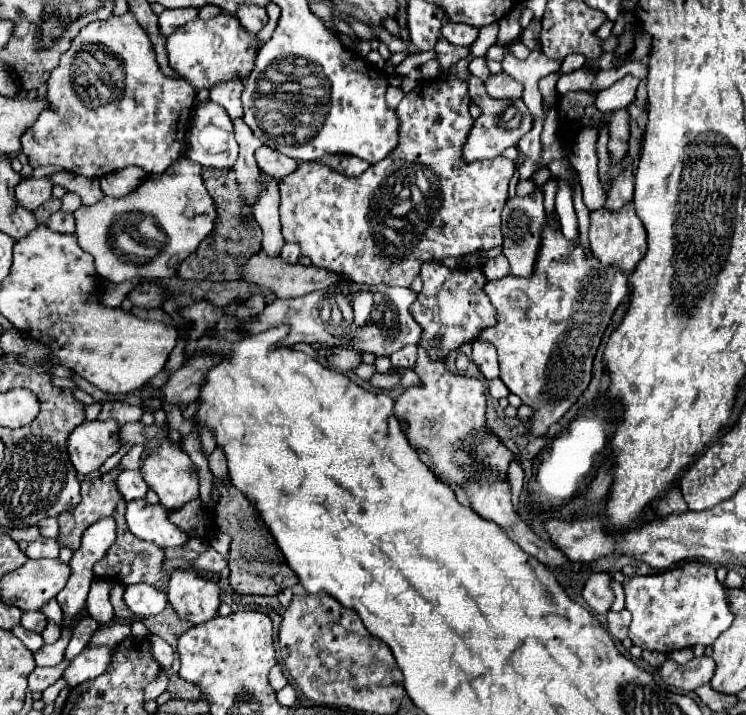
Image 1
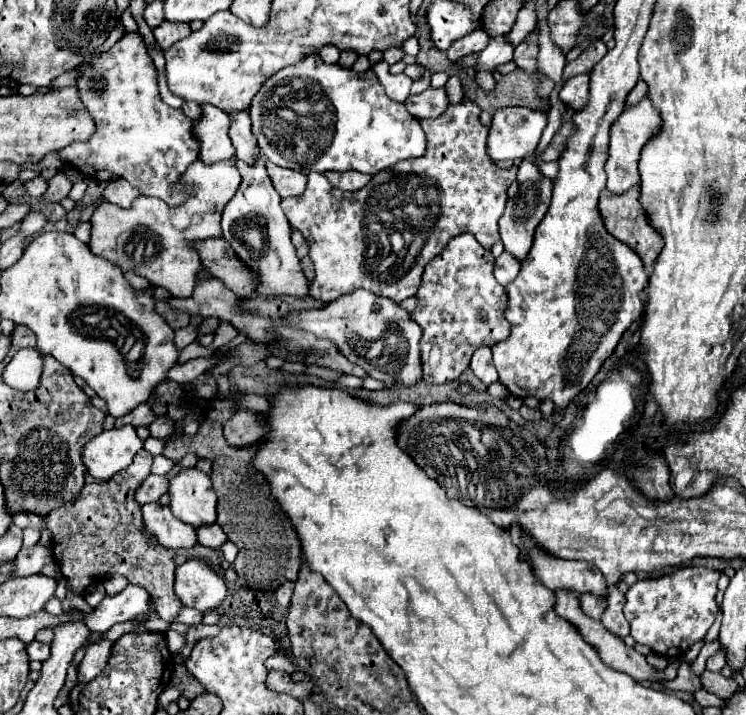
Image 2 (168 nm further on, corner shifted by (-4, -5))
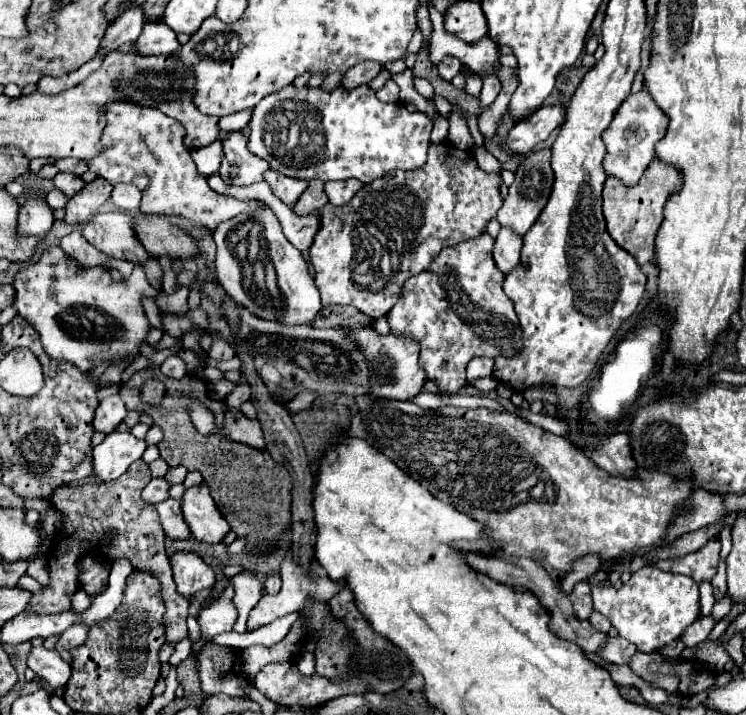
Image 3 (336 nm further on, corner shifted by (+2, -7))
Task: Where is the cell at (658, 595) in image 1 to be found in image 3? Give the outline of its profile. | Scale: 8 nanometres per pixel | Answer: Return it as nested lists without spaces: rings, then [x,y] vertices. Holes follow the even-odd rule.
[[[652,565],[632,573],[630,581],[623,583],[620,589],[592,585],[592,599],[594,609],[612,621],[620,637],[628,639],[638,647],[638,651],[644,653],[662,649],[668,643],[680,639],[686,627],[700,617],[698,583],[692,577],[664,573]]]

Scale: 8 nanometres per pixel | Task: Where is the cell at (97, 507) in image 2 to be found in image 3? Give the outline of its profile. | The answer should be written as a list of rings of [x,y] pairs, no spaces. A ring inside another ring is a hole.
[[[138,459],[128,467],[124,475],[116,481],[108,483],[86,483],[86,485],[62,485],[52,493],[54,509],[64,517],[62,527],[54,533],[52,545],[48,551],[48,571],[50,571],[50,585],[28,603],[26,611],[50,615],[56,611],[66,611],[72,603],[72,595],[78,589],[78,575],[80,575],[80,561],[90,553],[104,555],[110,563],[116,559],[128,559],[134,571],[150,571],[158,577],[162,585],[162,601],[166,605],[164,613],[164,627],[166,639],[172,643],[182,641],[188,635],[186,617],[188,617],[188,599],[184,599],[174,585],[170,559],[164,549],[164,531],[160,527],[158,515],[154,505],[144,503],[140,497],[142,489],[150,481],[148,465]]]

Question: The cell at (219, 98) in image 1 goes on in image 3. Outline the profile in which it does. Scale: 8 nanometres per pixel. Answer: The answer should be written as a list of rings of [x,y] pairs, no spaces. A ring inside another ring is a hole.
[[[230,131],[224,139],[224,161],[220,165],[220,177],[230,185],[252,185],[262,181],[262,173],[268,169],[264,159],[256,159],[246,147],[244,131]]]

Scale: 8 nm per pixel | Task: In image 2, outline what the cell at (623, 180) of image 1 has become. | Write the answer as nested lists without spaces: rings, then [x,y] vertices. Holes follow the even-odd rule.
[[[644,97],[642,101],[638,101],[632,107],[626,107],[622,111],[622,115],[614,121],[614,125],[610,127],[610,153],[608,153],[608,161],[606,161],[608,189],[612,193],[624,193],[630,187],[638,185],[638,181],[640,181],[640,173],[638,173],[640,151],[660,129],[662,129],[660,113],[656,111],[656,107],[652,105],[652,101],[648,97]]]

